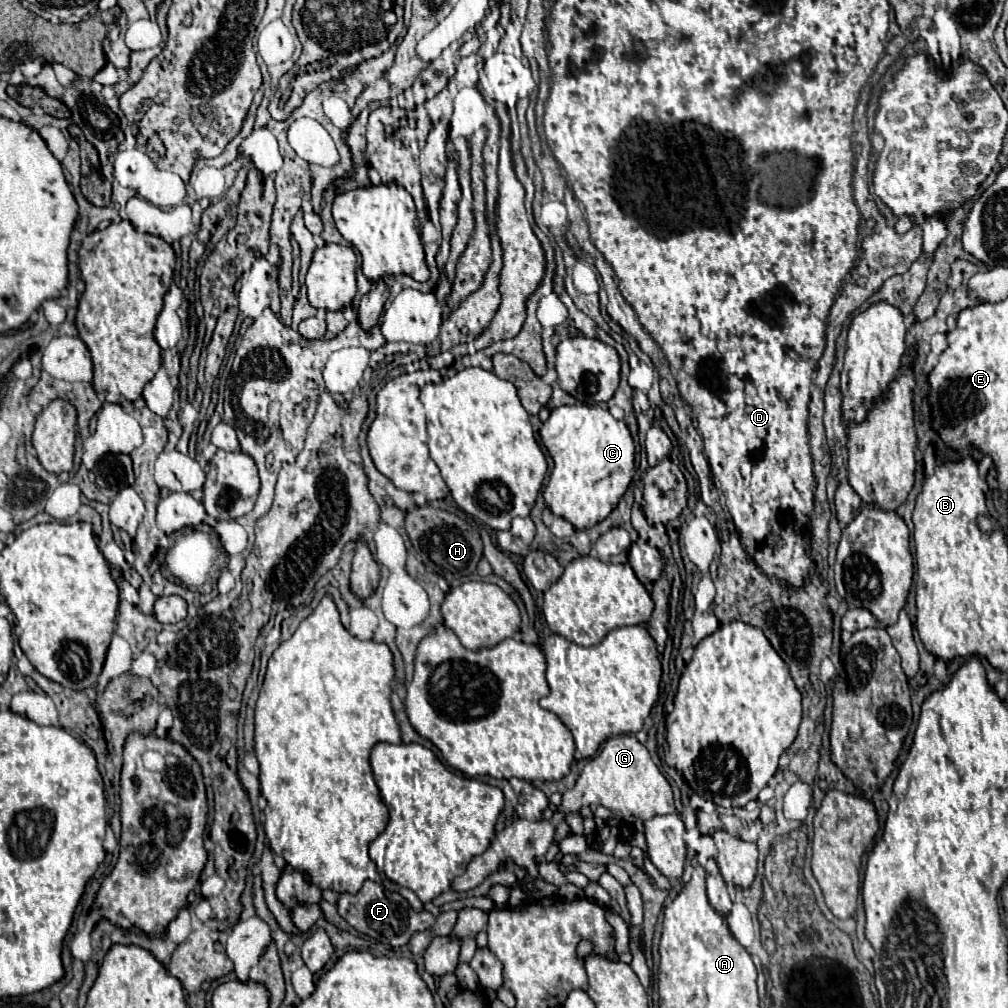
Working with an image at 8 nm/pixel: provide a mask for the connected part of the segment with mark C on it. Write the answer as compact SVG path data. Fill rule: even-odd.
M560 406L550 412L550 418L542 424L540 436L544 446L554 458L554 470L550 472L548 486L544 490L544 500L548 508L556 514L566 518L576 530L592 528L602 522L618 504L622 494L632 482L634 476L634 440L624 420L616 420L608 408L596 406Z

